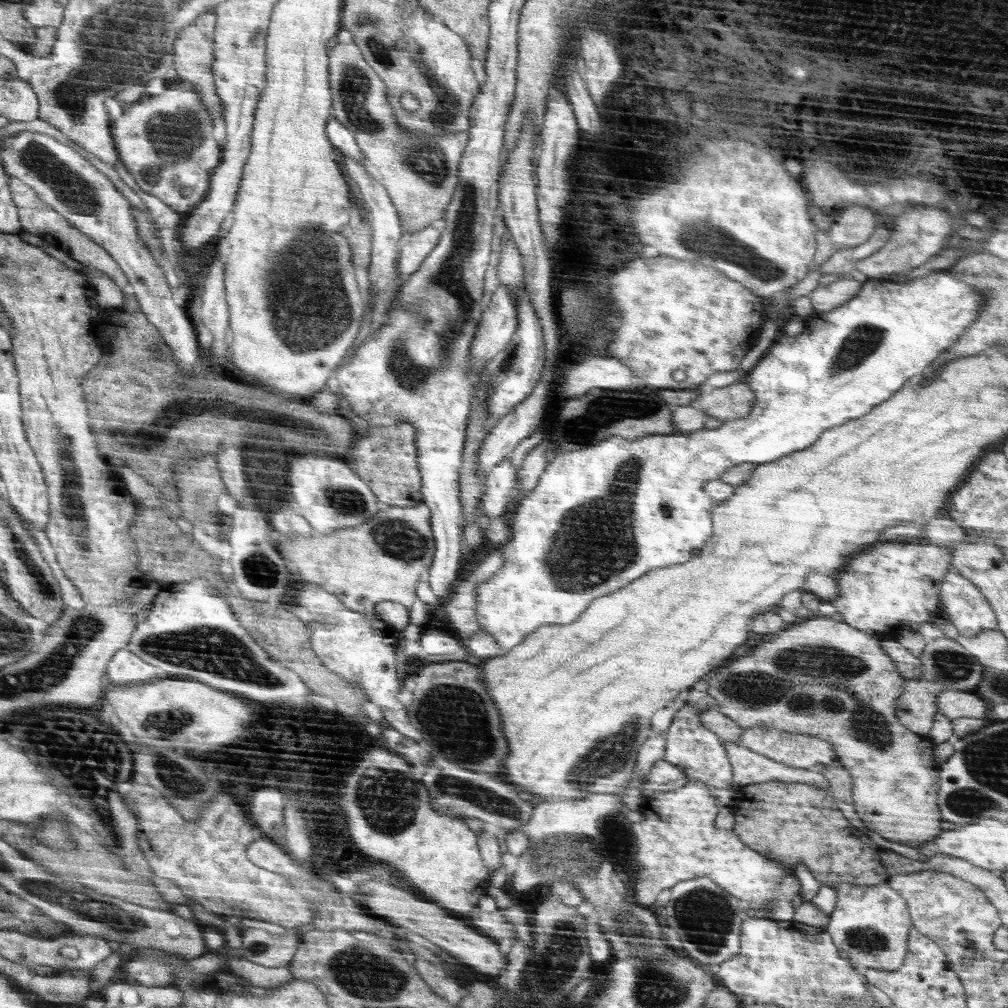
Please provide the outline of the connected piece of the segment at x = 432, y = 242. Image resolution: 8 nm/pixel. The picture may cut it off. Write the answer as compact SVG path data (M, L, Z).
M426 227L418 232L404 234L398 241L397 276L408 280L439 244L442 233L434 227Z

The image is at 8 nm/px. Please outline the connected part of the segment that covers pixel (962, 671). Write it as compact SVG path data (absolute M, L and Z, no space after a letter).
M945 636L928 640L920 660L922 662L922 675L920 675L920 678L908 679L904 682L903 692L899 696L899 700L896 701L895 711L899 721L908 730L915 731L916 734L926 737L933 725L939 692L946 688L974 691L978 683L980 683L984 666L961 644Z

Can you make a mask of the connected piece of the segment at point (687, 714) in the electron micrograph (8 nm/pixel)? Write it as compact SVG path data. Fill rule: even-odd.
M689 704L676 710L666 732L667 740L663 760L678 766L689 779L696 779L716 788L732 788L733 768L731 767L725 746L717 734L702 724L701 710Z

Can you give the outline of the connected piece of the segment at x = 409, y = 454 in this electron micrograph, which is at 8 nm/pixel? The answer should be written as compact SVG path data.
M400 423L394 427L372 427L368 425L367 434L364 438L358 438L354 450L352 450L352 466L372 490L376 490L376 498L390 507L416 506L423 502L419 488L421 487L420 469L418 469L417 448L415 445L416 429L410 423Z

